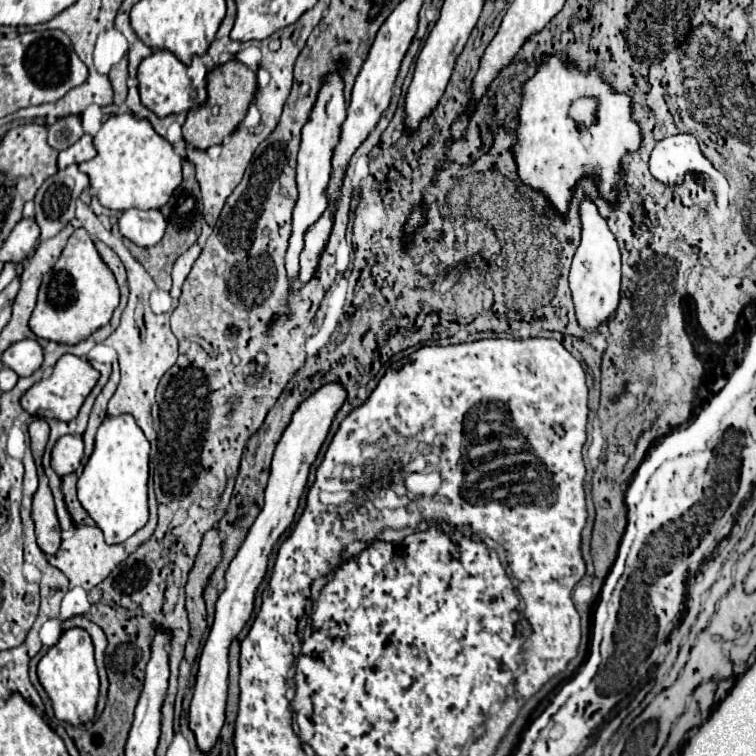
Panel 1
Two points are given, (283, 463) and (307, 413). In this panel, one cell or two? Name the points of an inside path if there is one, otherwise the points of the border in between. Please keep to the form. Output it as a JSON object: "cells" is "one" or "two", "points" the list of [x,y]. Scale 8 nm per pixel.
{"cells":"one","points":[[301,438]]}

